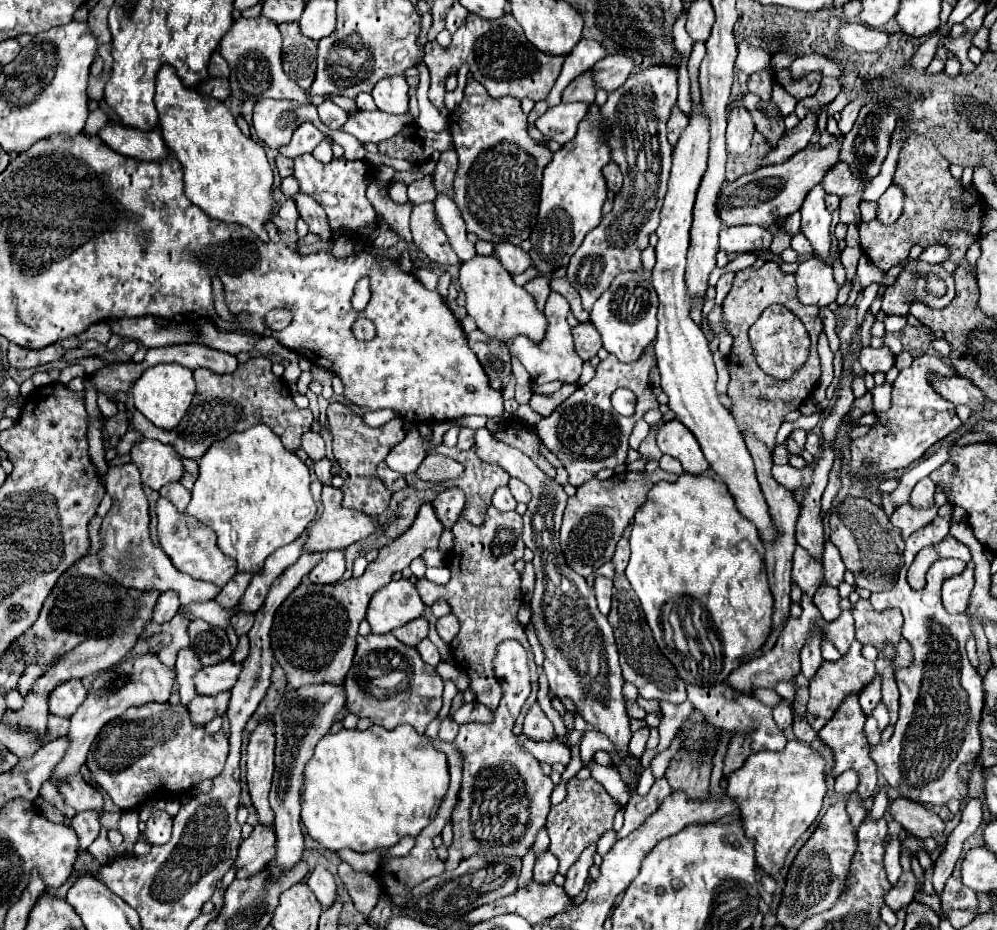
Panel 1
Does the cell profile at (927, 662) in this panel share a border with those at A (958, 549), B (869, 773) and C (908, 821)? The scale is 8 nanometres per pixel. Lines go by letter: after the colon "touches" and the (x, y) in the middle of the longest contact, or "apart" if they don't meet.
A: touches (956, 559)
B: touches (872, 760)
C: touches (915, 802)

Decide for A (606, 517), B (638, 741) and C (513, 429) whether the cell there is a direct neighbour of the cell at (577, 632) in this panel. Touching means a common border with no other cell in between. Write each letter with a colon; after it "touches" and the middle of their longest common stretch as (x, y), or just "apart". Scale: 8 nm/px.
A: touches (560, 546)
B: touches (630, 750)
C: touches (524, 453)

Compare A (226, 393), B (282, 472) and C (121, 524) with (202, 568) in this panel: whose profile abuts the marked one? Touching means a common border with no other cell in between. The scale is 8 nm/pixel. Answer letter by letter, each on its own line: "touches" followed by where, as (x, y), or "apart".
A: apart
B: touches (216, 538)
C: touches (186, 572)

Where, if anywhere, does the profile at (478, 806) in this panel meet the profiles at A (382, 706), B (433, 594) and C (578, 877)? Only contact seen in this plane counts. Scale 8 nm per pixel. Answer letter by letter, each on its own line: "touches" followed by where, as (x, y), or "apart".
A: apart
B: touches (500, 684)
C: apart

